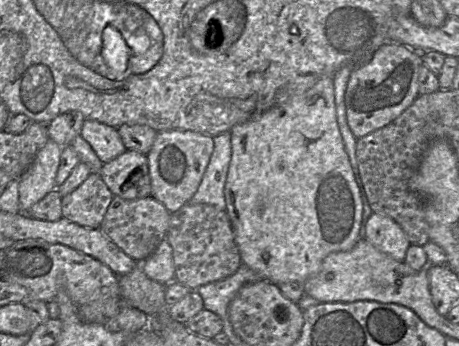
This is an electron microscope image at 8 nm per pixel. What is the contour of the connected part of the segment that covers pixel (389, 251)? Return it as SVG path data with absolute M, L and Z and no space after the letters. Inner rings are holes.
M373 212L365 226L365 239L379 251L404 262L411 245L401 226L389 216Z

